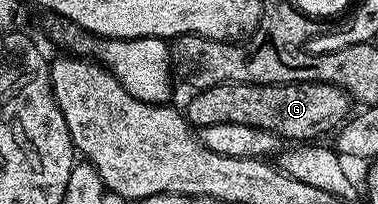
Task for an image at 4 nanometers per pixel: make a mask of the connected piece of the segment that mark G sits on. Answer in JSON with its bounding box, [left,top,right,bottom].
[186,81,350,143]

